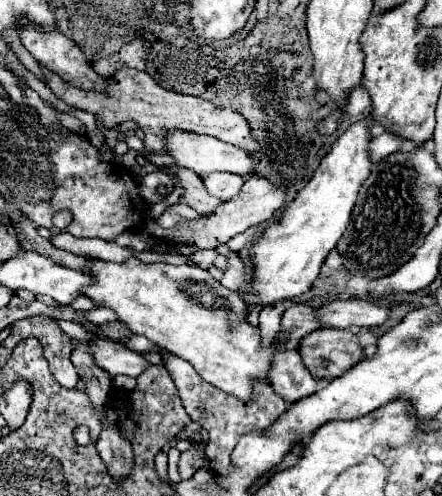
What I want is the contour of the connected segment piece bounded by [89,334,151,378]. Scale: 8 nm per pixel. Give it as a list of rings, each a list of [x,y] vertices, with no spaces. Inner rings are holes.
[[[99,334],[95,336],[97,340],[89,342],[93,350],[93,358],[111,376],[125,374],[125,376],[137,378],[145,368],[149,368],[151,362],[145,358],[145,354],[129,350],[121,342],[109,342],[107,338],[101,338]]]

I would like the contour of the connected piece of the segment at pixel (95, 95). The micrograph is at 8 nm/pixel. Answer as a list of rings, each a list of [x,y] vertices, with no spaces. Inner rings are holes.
[[[121,68],[117,74],[111,78],[111,84],[107,92],[85,92],[77,90],[71,84],[63,82],[59,76],[51,74],[45,70],[47,76],[47,86],[63,98],[67,104],[93,112],[99,120],[103,120],[105,128],[113,128],[115,124],[121,122],[135,122],[141,126],[144,133],[143,155],[157,154],[165,150],[165,140],[169,130],[183,130],[183,132],[197,132],[197,134],[207,134],[217,140],[235,144],[251,154],[257,154],[261,150],[257,138],[253,136],[247,120],[231,110],[231,108],[219,108],[212,102],[197,98],[197,96],[183,96],[177,92],[169,92],[163,86],[159,86],[149,74],[133,70],[133,68]]]

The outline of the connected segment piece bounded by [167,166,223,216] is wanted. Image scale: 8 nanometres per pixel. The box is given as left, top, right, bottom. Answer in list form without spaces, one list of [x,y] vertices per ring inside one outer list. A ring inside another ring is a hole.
[[[167,166],[167,168],[171,168],[175,172],[175,176],[183,184],[181,200],[187,202],[189,206],[193,206],[197,212],[209,216],[209,214],[213,214],[217,210],[217,206],[223,204],[221,198],[215,198],[215,196],[209,194],[203,180],[197,174],[193,174],[193,170],[185,170],[185,168],[179,168],[179,166]]]

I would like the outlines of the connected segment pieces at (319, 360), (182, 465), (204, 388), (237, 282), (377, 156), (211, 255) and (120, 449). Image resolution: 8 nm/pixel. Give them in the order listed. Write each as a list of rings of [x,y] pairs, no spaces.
[[[321,328],[301,340],[303,364],[313,378],[343,376],[357,362],[363,360],[363,346],[349,330]]]
[[[189,448],[187,452],[181,454],[181,460],[179,460],[179,472],[181,472],[181,478],[187,480],[195,474],[195,470],[199,470],[201,466],[205,464],[205,460],[201,458],[199,450],[197,448]]]
[[[167,352],[167,354],[163,354],[163,362],[165,362],[165,368],[169,370],[175,386],[179,388],[179,396],[183,400],[187,414],[191,416],[191,420],[199,422],[209,434],[205,452],[207,452],[209,468],[219,476],[227,476],[235,468],[231,462],[231,452],[237,446],[241,434],[249,434],[251,430],[265,430],[265,428],[273,426],[273,422],[287,410],[287,404],[283,402],[283,398],[279,394],[273,392],[269,382],[261,382],[261,386],[257,386],[257,402],[241,402],[235,396],[229,396],[223,390],[217,390],[215,386],[201,380],[201,376],[195,372],[195,368],[189,362],[181,360],[179,356]]]
[[[229,256],[229,270],[225,270],[223,278],[221,278],[221,284],[229,290],[235,290],[239,294],[245,292],[247,286],[251,286],[253,282],[253,274],[245,268],[243,260],[239,256]]]
[[[385,130],[381,136],[375,136],[375,138],[373,138],[373,146],[369,148],[373,162],[379,162],[381,158],[397,152],[403,142],[405,142],[405,138],[393,134],[393,132],[389,132],[389,130]]]
[[[209,248],[209,250],[197,250],[197,252],[191,254],[189,258],[191,258],[199,268],[209,268],[209,266],[215,262],[217,256],[219,256],[219,252],[213,250],[213,248]]]
[[[105,428],[103,434],[97,440],[97,450],[109,468],[109,474],[115,474],[119,480],[121,476],[127,476],[127,472],[133,466],[133,452],[127,440],[119,436],[115,428]]]

